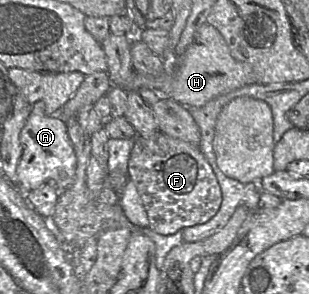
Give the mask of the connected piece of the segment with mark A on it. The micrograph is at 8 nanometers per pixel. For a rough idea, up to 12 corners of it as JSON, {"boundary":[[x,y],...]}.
{"boundary":[[31,105],[16,177],[23,195],[73,184],[67,126]]}

